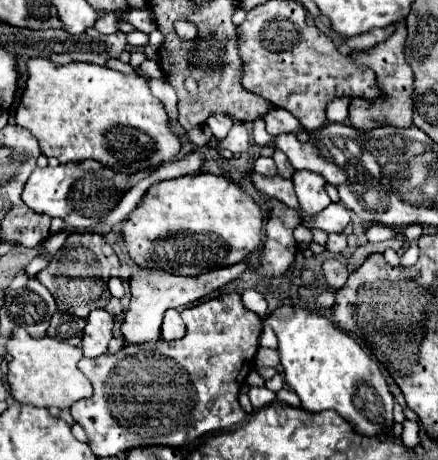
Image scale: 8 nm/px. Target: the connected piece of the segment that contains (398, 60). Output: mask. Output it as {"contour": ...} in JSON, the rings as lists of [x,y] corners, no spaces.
{"contour":[[[396,22],[396,32],[382,44],[366,50],[366,52],[356,52],[350,54],[358,64],[370,66],[376,72],[378,86],[384,92],[384,98],[376,102],[366,102],[366,100],[352,100],[350,104],[350,122],[356,128],[372,130],[376,126],[396,126],[396,128],[408,128],[412,124],[412,84],[414,84],[414,74],[410,66],[406,64],[404,58],[404,42],[406,42],[406,24]]]}

